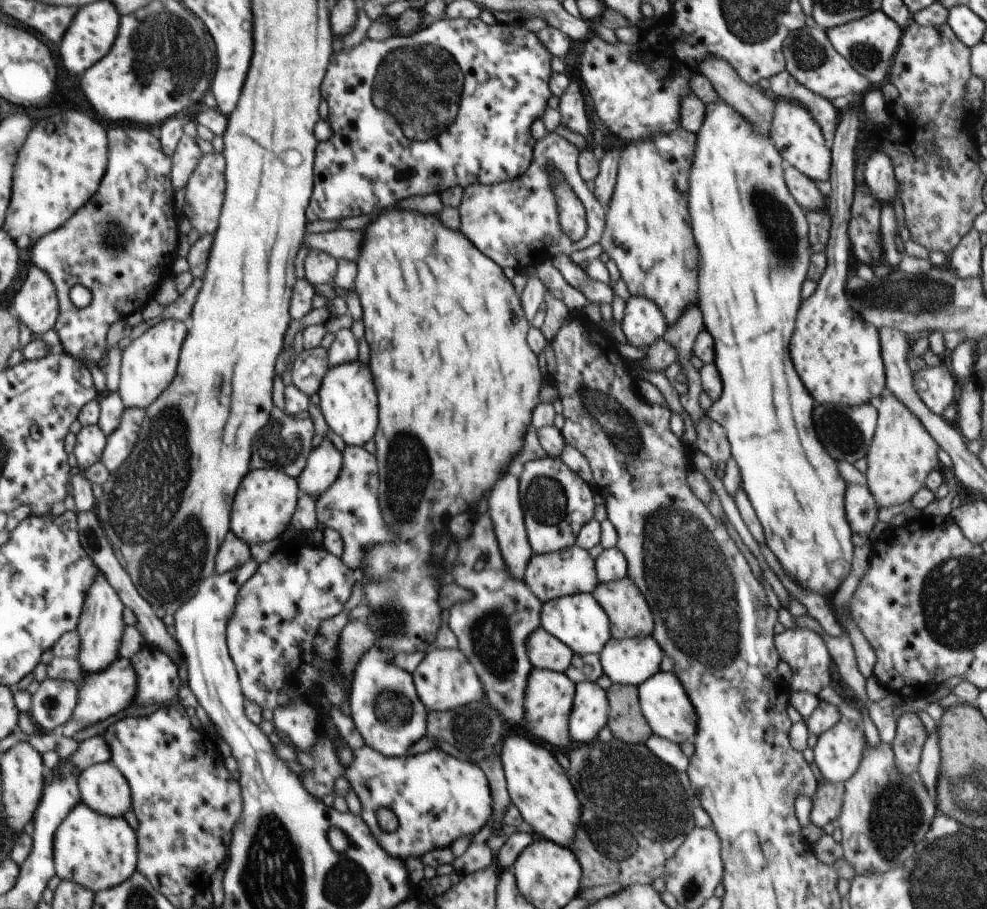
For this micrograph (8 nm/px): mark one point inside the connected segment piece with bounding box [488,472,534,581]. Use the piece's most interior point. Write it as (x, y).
(506, 510)

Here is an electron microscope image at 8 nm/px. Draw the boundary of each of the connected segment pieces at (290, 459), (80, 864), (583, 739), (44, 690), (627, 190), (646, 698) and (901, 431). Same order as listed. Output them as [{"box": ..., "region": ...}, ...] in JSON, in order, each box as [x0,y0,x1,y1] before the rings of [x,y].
[{"box":[250,408,315,479],"region":[[[274,408],[272,416],[274,422],[270,422],[266,428],[258,430],[252,440],[252,462],[250,468],[275,468],[284,471],[288,476],[298,479],[307,463],[308,455],[313,449],[315,435],[314,421],[309,417],[304,420],[294,420],[292,415]]]},{"box":[54,803,136,893],"region":[[[78,803],[54,833],[55,874],[62,881],[72,881],[95,893],[122,885],[135,874],[136,834],[124,817],[98,814],[87,803]]]},{"box":[569,681,608,745],"region":[[[597,681],[579,682],[575,685],[569,729],[576,745],[588,744],[598,738],[598,732],[607,724],[608,717],[607,692]]]},{"box":[30,677,78,732],"region":[[[48,677],[40,683],[37,692],[32,694],[30,718],[44,732],[61,729],[73,715],[78,691],[72,681]]]},{"box":[594,128,700,327],"region":[[[678,128],[668,134],[630,143],[621,152],[618,148],[606,150],[599,160],[599,173],[594,179],[594,196],[602,204],[608,204],[600,242],[603,252],[617,264],[631,296],[644,297],[654,302],[670,327],[679,321],[688,307],[698,304],[700,252],[692,236],[686,198],[694,150],[696,134]]]},{"box":[638,671,698,745],"region":[[[658,671],[646,682],[639,684],[638,692],[643,715],[654,735],[668,739],[677,745],[696,736],[698,722],[696,710],[694,710],[690,698],[686,696],[683,684],[673,671]]]},{"box":[864,393,942,508],"region":[[[892,393],[883,394],[877,411],[877,427],[865,456],[867,469],[864,475],[879,508],[888,508],[910,501],[925,486],[926,477],[932,470],[942,468],[938,461],[940,447],[926,430],[925,424]]]}]

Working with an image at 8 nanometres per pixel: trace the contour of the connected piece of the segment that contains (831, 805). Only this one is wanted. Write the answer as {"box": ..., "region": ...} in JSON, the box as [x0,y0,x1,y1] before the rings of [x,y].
{"box":[810,782,841,828],"region":[[[820,782],[817,791],[810,796],[812,808],[810,818],[812,824],[824,828],[829,822],[838,818],[840,812],[841,785],[830,782]]]}

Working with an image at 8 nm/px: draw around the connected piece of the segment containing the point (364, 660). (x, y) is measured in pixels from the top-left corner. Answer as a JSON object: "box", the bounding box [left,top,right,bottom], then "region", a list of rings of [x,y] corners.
{"box":[349,646,428,757],"region":[[[372,646],[360,659],[349,694],[349,715],[352,717],[355,727],[360,731],[366,745],[371,746],[385,757],[405,757],[408,755],[410,746],[427,734],[428,711],[416,692],[413,675],[388,663],[394,656],[395,654],[384,647]]]}

